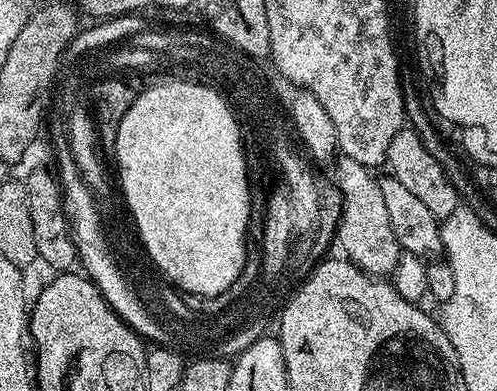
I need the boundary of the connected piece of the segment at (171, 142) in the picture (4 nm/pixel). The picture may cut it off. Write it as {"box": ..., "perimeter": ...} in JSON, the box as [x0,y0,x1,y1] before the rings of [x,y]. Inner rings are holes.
{"box":[113,79,251,299],"perimeter":[[[167,79],[146,88],[119,121],[113,161],[119,164],[122,200],[153,263],[184,294],[196,293],[199,299],[215,297],[225,292],[245,268],[251,189],[241,163],[243,153],[238,123],[223,96],[191,81]]]}

